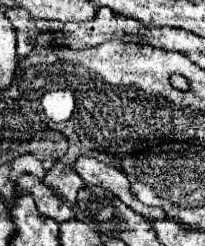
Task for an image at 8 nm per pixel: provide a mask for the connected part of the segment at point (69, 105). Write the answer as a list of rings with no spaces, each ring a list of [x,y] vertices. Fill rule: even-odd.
[[[54,90],[42,96],[42,110],[54,122],[66,122],[74,112],[76,100],[70,90]]]

